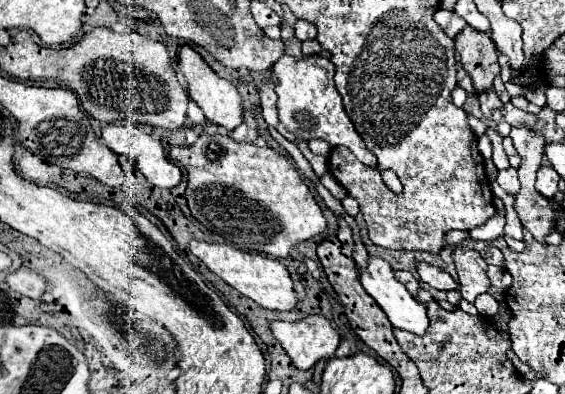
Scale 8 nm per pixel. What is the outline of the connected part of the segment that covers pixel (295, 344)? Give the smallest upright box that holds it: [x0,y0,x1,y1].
[269,316,341,370]

